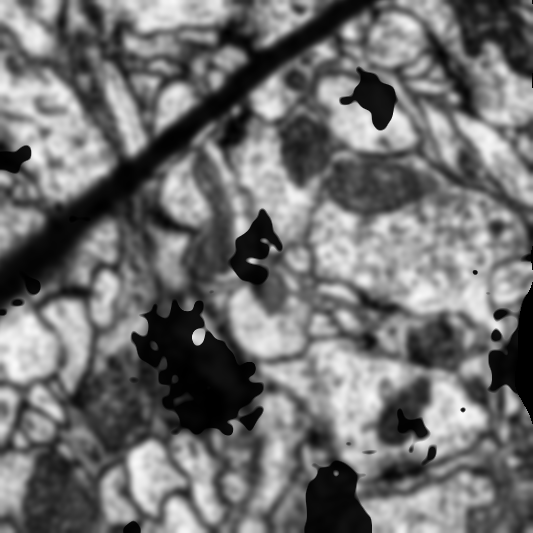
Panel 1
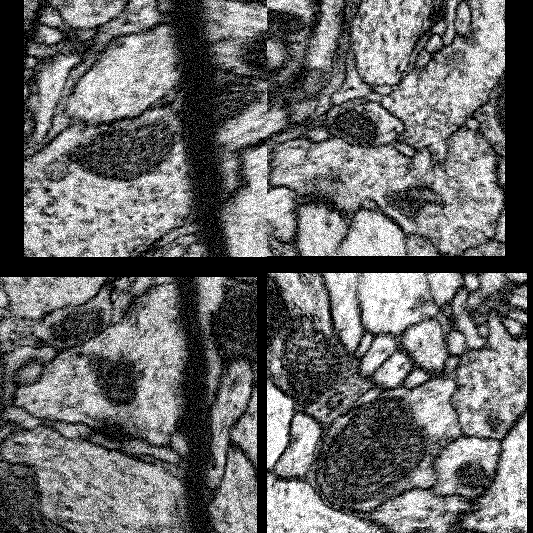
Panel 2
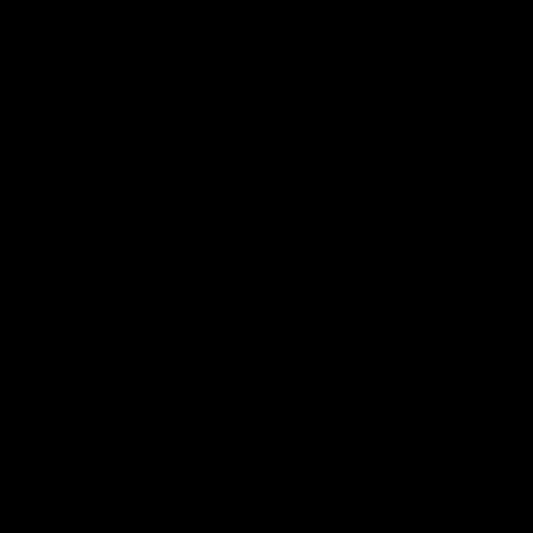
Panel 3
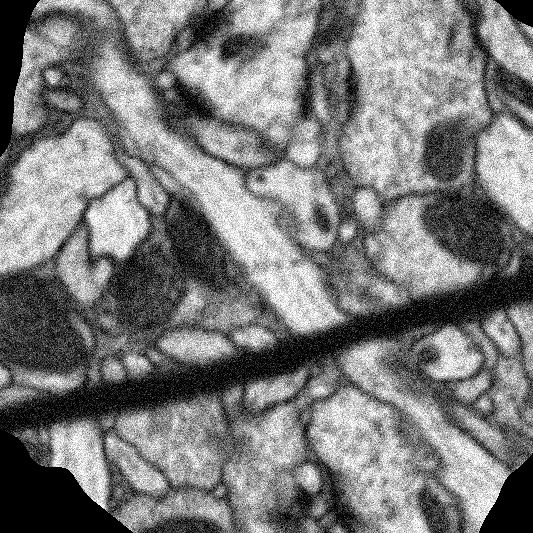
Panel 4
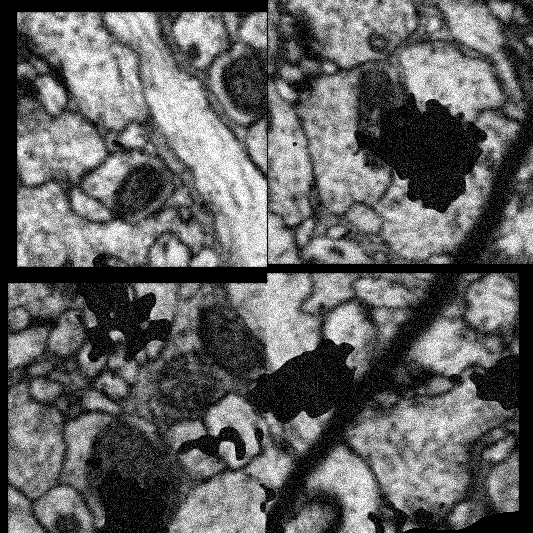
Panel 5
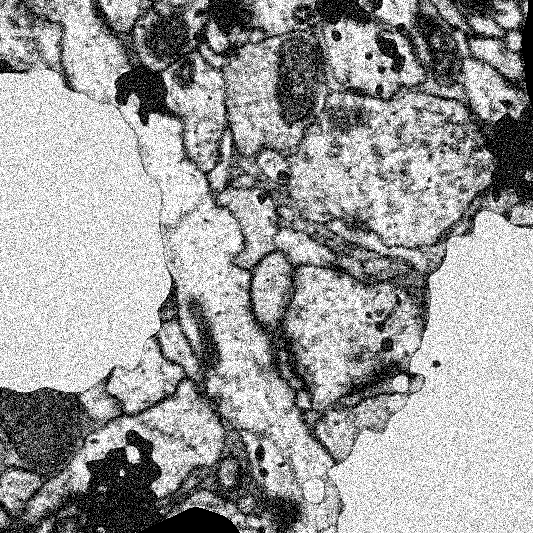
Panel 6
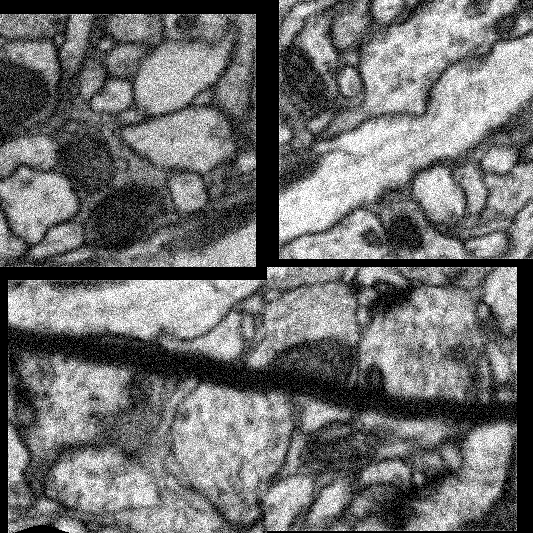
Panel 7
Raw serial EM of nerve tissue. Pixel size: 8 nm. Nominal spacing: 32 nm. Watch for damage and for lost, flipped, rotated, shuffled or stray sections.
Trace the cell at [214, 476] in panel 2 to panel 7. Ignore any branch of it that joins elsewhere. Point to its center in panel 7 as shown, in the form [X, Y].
[57, 240]

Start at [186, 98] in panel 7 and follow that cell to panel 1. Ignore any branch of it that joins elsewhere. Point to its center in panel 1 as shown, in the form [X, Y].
[12, 342]

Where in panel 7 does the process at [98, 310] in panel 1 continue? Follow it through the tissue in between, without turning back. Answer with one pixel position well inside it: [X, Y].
[186, 195]

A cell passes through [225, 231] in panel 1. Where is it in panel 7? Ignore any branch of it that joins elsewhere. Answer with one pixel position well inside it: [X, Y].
[352, 248]

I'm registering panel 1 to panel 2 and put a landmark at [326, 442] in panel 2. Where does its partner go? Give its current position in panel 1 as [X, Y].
[90, 493]

